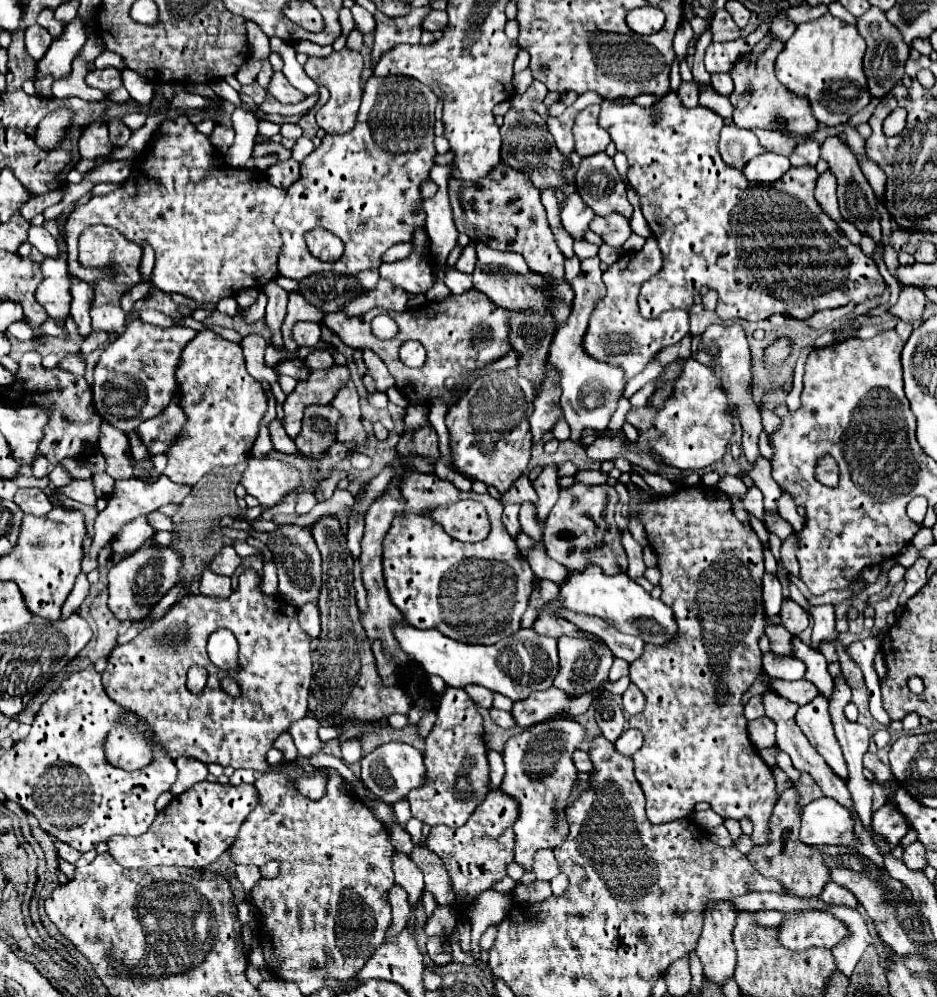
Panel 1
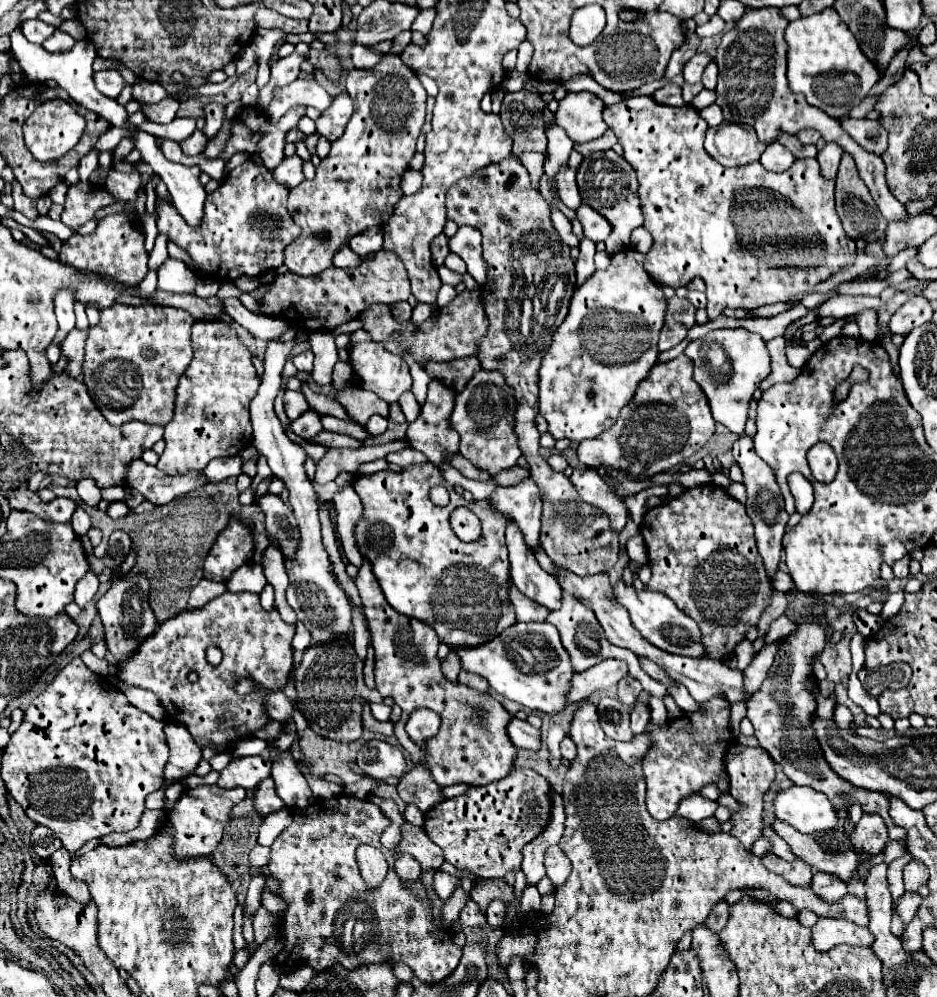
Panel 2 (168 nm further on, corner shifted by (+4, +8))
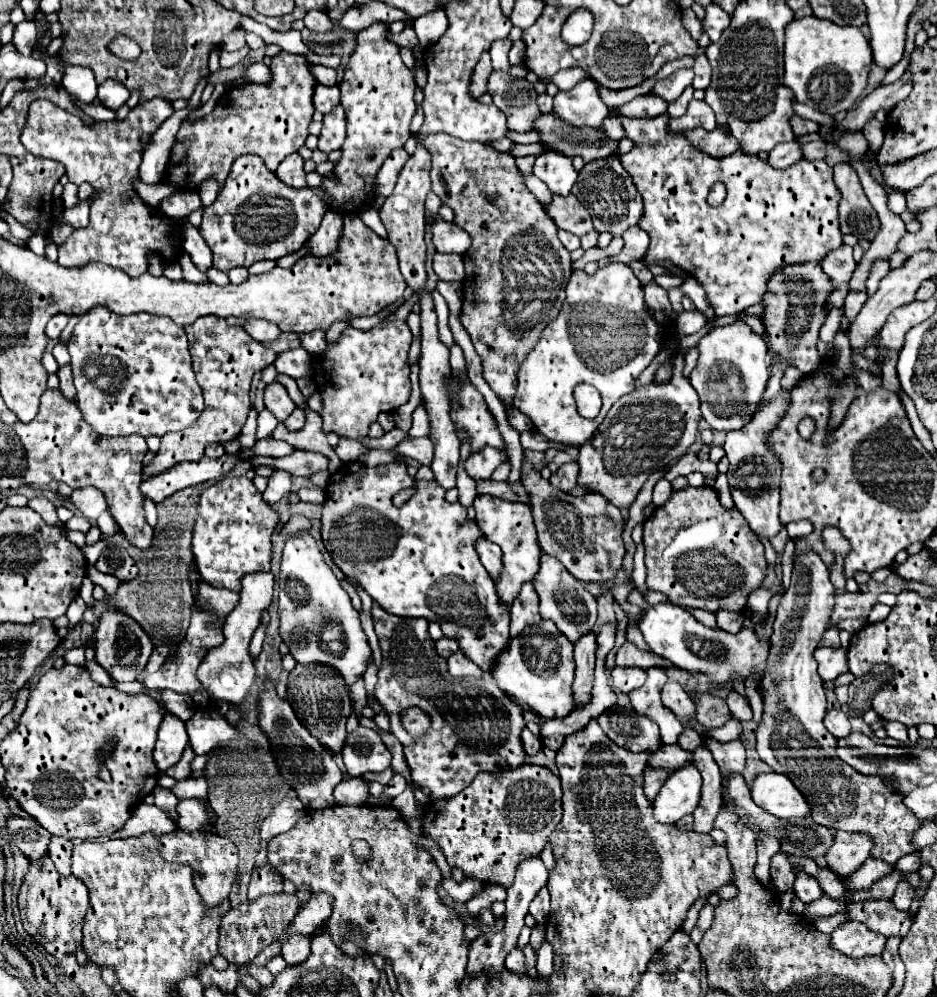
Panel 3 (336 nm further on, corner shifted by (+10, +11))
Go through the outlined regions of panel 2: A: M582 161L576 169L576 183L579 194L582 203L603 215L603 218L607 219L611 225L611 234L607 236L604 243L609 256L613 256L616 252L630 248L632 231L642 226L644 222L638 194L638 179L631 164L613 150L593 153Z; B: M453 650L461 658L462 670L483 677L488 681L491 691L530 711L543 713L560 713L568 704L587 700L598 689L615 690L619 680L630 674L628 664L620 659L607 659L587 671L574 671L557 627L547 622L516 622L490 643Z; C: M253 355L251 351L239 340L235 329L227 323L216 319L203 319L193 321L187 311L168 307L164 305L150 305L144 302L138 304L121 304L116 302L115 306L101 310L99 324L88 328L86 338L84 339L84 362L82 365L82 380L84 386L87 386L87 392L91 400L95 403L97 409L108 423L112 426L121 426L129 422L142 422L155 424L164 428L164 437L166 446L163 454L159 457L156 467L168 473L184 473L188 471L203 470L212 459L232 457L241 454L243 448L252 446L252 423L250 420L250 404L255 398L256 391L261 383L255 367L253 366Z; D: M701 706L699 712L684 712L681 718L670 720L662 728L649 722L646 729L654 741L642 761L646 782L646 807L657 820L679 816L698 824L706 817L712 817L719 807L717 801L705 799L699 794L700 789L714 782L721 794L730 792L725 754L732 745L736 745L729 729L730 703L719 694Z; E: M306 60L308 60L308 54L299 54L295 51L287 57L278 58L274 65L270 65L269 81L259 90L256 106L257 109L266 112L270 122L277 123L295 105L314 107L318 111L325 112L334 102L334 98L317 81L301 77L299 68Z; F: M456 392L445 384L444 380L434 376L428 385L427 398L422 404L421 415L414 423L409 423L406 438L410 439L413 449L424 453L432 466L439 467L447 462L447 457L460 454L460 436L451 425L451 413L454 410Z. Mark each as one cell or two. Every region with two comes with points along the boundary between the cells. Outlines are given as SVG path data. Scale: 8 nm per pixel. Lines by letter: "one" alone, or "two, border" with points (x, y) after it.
A: one
B: two, border (576, 672), (571, 678), (570, 688), (566, 693), (566, 701), (568, 703)
C: two, border (193, 321), (190, 326), (193, 356), (179, 378), (175, 410), (165, 427)
D: two, border (698, 792), (691, 792), (678, 803), (675, 809), (676, 815)
E: two, border (300, 77), (281, 86), (273, 94), (265, 110)
F: one

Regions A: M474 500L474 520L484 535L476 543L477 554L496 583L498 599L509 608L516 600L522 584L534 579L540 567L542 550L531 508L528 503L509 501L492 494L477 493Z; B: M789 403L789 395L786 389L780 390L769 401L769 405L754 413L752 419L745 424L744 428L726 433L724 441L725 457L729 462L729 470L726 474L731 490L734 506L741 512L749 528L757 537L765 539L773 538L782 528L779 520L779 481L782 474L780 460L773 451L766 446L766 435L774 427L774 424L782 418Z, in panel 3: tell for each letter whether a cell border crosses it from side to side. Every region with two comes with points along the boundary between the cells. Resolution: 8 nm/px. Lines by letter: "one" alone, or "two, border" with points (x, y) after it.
A: two, border (484, 537), (496, 543), (501, 550), (501, 571), (497, 582)
B: one

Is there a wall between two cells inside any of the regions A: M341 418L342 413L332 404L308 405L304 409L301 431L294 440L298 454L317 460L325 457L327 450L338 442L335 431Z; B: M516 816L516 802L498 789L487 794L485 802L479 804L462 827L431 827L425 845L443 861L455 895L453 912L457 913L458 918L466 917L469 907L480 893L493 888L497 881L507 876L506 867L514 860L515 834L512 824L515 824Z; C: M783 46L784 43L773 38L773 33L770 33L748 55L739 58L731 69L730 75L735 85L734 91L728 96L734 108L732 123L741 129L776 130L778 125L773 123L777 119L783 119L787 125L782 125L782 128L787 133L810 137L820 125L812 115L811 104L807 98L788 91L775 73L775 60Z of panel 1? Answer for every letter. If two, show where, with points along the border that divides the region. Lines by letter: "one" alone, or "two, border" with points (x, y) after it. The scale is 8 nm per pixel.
A: one
B: one
C: one

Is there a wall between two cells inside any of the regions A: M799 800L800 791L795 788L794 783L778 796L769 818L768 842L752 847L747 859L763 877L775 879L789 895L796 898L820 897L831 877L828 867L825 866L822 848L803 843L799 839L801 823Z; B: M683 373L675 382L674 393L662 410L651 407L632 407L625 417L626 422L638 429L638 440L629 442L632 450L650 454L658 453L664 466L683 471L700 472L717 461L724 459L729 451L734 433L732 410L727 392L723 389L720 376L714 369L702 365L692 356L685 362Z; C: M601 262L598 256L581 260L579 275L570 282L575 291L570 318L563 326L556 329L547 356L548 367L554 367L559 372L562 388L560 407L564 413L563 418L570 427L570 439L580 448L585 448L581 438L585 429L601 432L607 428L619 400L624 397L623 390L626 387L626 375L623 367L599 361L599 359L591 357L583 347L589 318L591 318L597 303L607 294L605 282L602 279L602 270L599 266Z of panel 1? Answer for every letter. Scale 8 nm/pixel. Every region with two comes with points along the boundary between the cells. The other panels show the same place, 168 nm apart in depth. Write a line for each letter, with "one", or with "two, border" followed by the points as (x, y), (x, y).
A: one
B: one
C: one

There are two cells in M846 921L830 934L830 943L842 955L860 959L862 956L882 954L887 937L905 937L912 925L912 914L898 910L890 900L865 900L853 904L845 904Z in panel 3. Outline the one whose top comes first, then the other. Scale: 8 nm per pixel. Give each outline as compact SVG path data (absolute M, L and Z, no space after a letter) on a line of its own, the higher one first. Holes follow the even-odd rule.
M865 900L845 904L847 920L865 924L874 932L889 936L905 937L912 925L912 914L898 910L890 900Z
M846 920L830 934L832 947L854 959L882 954L886 940L885 935L853 920Z

